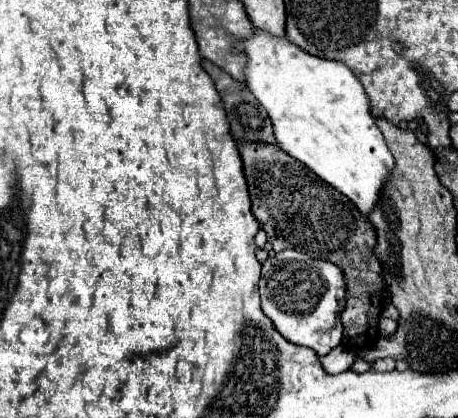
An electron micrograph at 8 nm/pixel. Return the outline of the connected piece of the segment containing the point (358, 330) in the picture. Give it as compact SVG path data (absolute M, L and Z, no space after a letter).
M245 142L241 146L241 158L251 192L253 214L267 232L275 252L301 248L311 258L327 260L339 266L347 284L347 304L341 312L343 344L357 350L373 348L379 338L377 320L383 310L383 300L377 292L383 288L383 280L381 264L373 256L375 230L371 222L365 220L359 210L335 188L319 180L301 162L271 144Z

